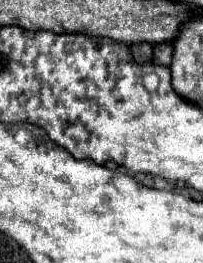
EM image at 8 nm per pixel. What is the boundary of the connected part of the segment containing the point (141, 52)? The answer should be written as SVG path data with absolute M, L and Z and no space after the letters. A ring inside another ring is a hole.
M140 44L140 46L132 46L132 56L138 64L146 64L152 62L152 46L150 44Z

